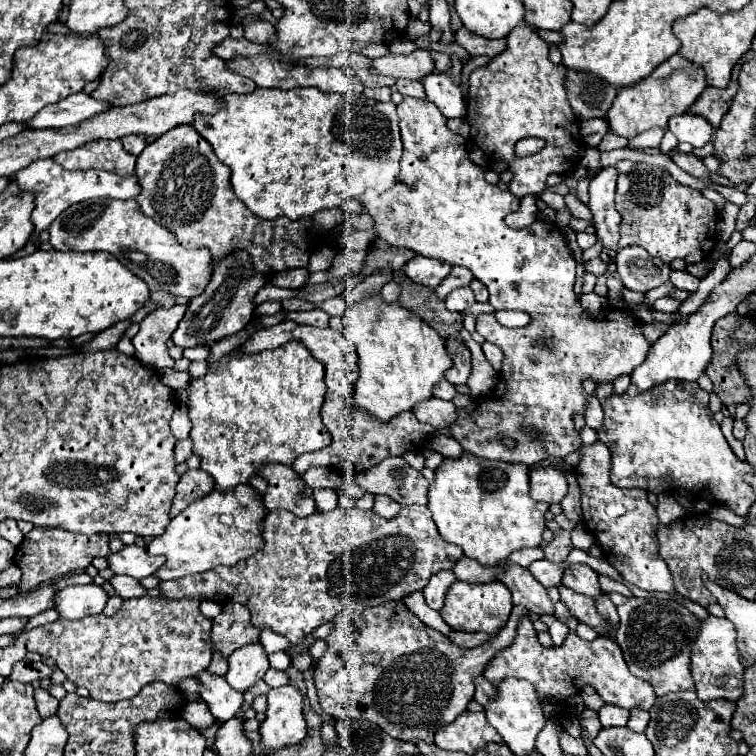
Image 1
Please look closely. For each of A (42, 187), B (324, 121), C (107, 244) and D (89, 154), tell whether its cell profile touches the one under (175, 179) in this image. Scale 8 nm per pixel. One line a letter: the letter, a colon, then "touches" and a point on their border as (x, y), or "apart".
A: touches (140, 186)
B: touches (232, 185)
C: touches (173, 231)
D: touches (135, 165)

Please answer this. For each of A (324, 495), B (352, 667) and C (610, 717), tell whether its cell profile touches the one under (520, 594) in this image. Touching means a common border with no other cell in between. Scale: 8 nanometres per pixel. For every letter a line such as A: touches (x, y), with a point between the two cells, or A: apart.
A: apart
B: touches (523, 605)
C: apart

